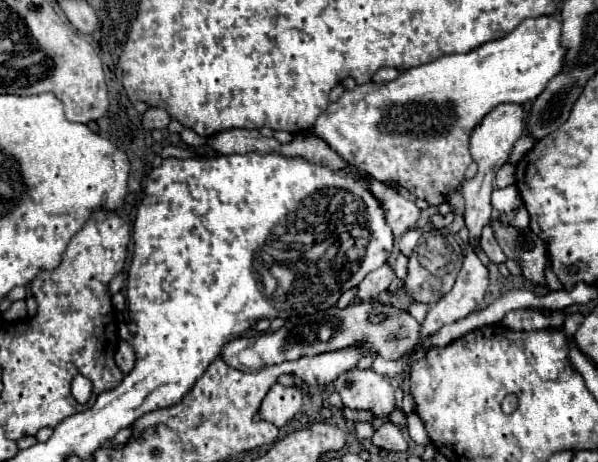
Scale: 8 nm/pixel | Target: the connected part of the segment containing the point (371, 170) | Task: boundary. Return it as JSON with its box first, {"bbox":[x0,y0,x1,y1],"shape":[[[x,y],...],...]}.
{"bbox":[305,17,565,207],"shape":[[[553,17],[525,19],[503,39],[489,41],[469,53],[445,55],[431,63],[401,71],[401,75],[389,83],[371,81],[343,91],[335,103],[327,105],[305,135],[323,139],[347,163],[357,165],[377,181],[395,181],[415,197],[437,207],[447,201],[447,197],[465,179],[465,171],[473,161],[469,155],[469,135],[473,127],[501,103],[525,105],[533,101],[561,71],[563,59],[565,49],[561,47],[561,23]]]}

